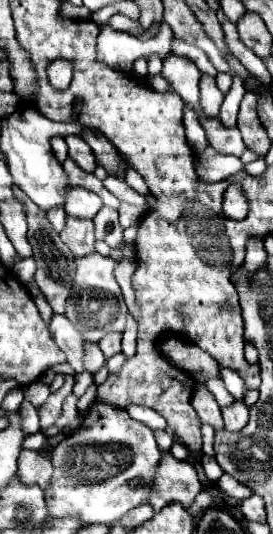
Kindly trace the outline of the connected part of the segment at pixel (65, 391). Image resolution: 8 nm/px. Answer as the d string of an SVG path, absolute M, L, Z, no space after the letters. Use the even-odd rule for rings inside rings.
M66 376L62 388L60 388L58 392L52 392L52 394L48 396L48 400L46 400L42 406L36 408L36 410L38 410L38 416L40 416L40 426L42 426L42 428L52 426L54 420L60 416L60 412L62 412L62 402L64 402L64 398L72 392L72 384L74 384L74 378L72 378L72 376Z

